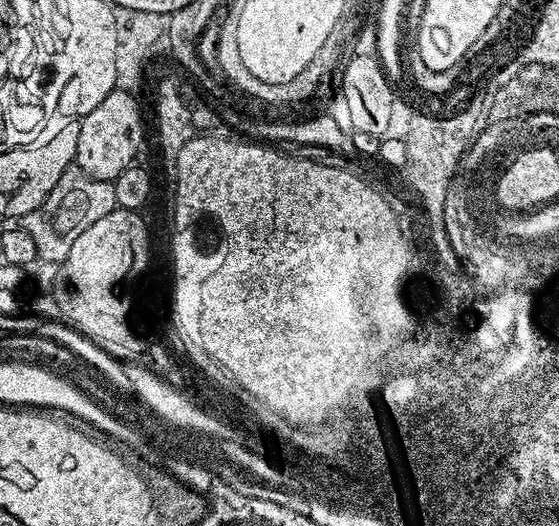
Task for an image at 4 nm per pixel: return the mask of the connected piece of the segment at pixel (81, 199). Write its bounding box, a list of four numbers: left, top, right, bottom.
[22,163,116,263]

